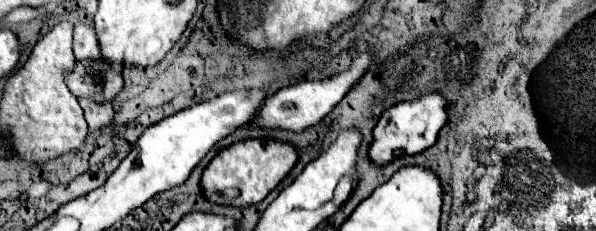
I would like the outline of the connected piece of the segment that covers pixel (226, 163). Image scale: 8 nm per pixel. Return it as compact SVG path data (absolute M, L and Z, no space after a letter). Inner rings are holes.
M260 138L242 140L220 150L218 156L208 164L206 172L202 174L202 190L206 198L216 204L256 204L264 200L264 196L268 196L276 188L276 184L282 182L282 178L286 178L286 174L294 168L296 160L298 152L294 144Z

